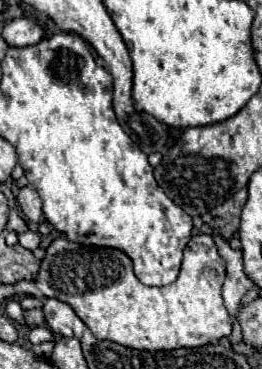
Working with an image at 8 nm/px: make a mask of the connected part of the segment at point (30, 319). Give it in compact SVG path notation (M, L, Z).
M31 309L31 311L25 311L25 323L29 327L37 327L37 325L43 325L45 323L45 317L43 317L43 311L41 309Z

